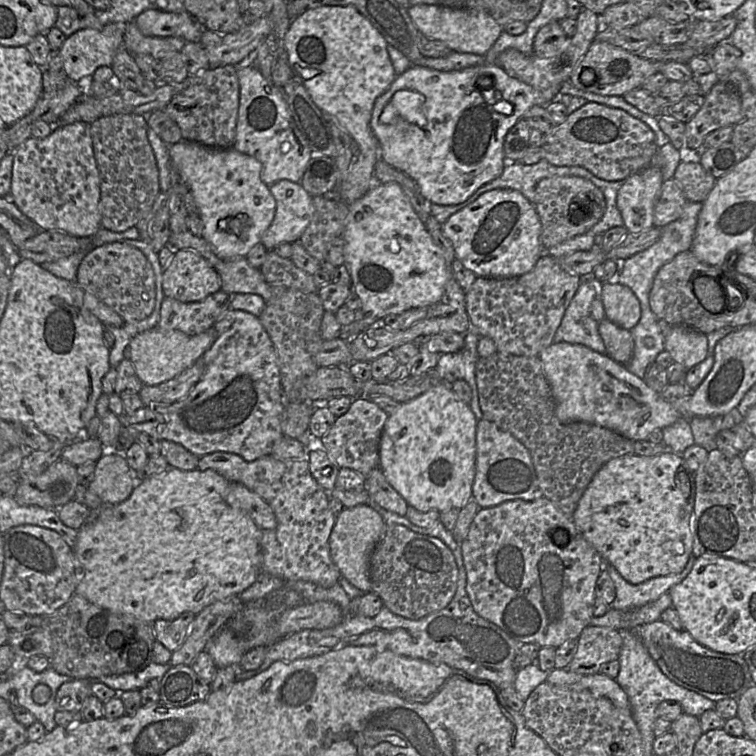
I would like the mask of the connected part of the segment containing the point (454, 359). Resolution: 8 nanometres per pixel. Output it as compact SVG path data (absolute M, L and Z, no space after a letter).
M469 330L464 335L463 348L454 353L440 354L437 366L443 382L452 384L454 381L462 379L466 381L472 390L472 399L469 404L471 410L478 420L484 418L479 404L479 396L476 384L476 363L479 359L477 344L479 334L474 335Z

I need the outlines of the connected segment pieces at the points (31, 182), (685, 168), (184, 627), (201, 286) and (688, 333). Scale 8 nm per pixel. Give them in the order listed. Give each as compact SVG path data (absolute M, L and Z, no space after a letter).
M77 121L70 124L54 126L54 130L47 137L29 137L13 151L14 161L12 167L11 193L9 198L24 215L38 224L42 230L59 230L74 236L92 237L102 227L102 218L100 212L100 174L94 156L90 124Z
M681 161L674 176L689 202L703 203L713 189L716 178L705 171L700 163Z
M184 612L171 621L164 619L154 621L152 626L156 640L174 652L184 643L194 618L195 614Z
M179 249L163 270L162 288L166 297L197 302L219 291L221 278L202 255Z
M672 326L664 347L673 361L682 365L685 371L708 356L707 335L687 326Z

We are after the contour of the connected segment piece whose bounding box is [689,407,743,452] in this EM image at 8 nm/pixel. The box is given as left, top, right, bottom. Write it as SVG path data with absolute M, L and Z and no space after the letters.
M737 407L724 415L714 417L693 417L690 426L694 437L694 444L704 447L708 452L716 448L715 437L718 432L731 430L743 422L743 416Z

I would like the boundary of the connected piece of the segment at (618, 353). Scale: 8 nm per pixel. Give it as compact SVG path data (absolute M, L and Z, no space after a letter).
M606 318L598 323L598 331L603 339L606 354L614 361L626 365L631 360L634 350L634 340L630 331Z

